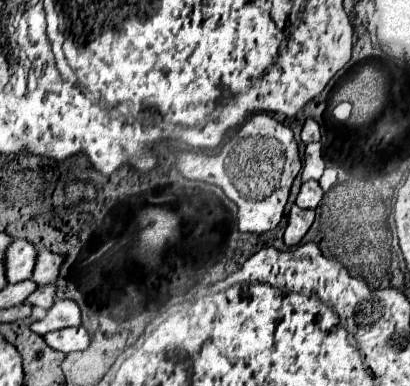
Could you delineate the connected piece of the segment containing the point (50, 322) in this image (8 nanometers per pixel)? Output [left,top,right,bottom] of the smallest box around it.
[32,301,80,335]

